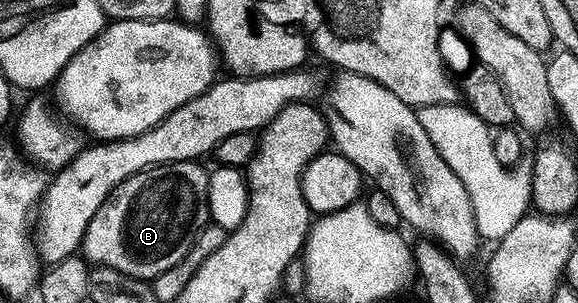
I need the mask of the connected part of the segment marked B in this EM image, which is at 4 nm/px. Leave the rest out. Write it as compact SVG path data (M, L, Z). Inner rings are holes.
M200 161L172 162L140 170L135 172L135 176L123 180L110 192L107 200L99 204L99 212L95 212L87 224L87 232L81 242L85 261L93 266L115 268L115 272L146 280L159 276L159 272L167 272L171 264L179 264L179 260L191 252L191 244L195 244L197 234L211 222L208 210L210 171L204 170L201 165Z

